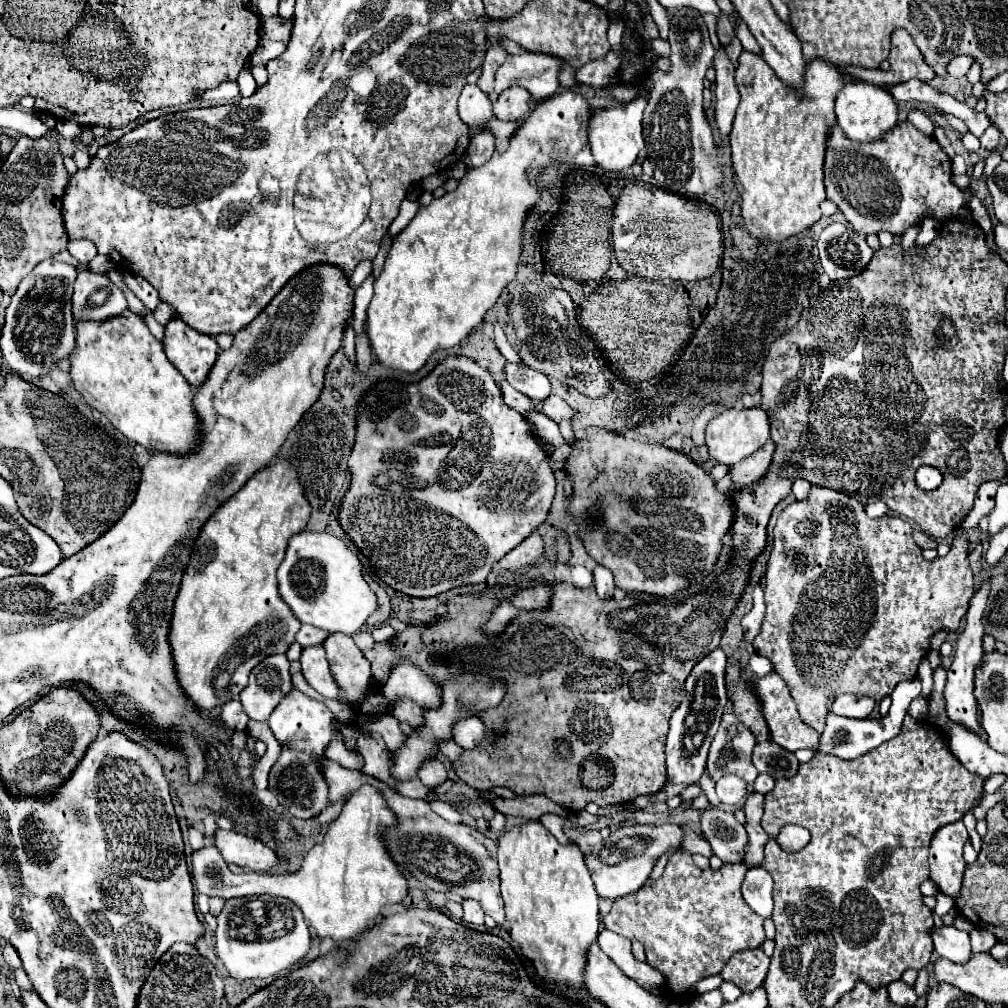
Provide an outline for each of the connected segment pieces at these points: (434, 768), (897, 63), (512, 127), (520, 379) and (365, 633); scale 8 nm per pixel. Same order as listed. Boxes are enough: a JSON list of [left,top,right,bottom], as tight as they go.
[[420,760,448,790],[846,28,936,86],[486,118,522,152],[506,364,552,402],[352,626,374,652]]

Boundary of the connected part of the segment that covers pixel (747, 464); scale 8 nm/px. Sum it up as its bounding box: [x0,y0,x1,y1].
[730,440,776,486]

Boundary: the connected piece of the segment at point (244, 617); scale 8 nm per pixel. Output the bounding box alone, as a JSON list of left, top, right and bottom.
[170,456,312,708]

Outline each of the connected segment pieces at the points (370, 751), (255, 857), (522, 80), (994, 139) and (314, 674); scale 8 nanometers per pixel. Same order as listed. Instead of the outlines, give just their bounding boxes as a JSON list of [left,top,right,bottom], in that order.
[[358,732,392,786],[216,830,280,872],[496,54,562,100],[980,126,1000,150],[300,646,342,700]]

